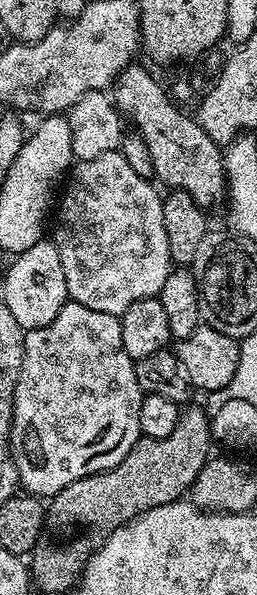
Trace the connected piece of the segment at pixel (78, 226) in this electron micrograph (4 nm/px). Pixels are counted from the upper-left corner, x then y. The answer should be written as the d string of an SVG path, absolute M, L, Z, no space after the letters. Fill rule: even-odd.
M122 150L101 153L101 157L93 157L93 161L76 162L70 168L66 183L57 203L59 220L55 223L53 242L61 257L61 269L65 269L70 302L85 305L85 309L97 309L97 313L122 317L135 301L156 298L161 285L165 285L165 277L169 277L173 269L169 237L165 237L164 196L159 195L160 188L136 173L129 161L125 161Z

